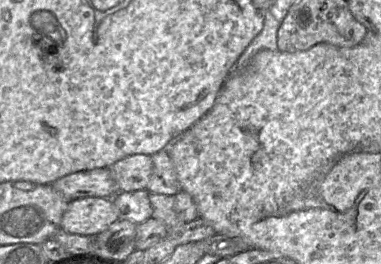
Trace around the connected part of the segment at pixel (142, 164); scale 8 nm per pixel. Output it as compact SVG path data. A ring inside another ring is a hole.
M134 154L127 156L110 167L119 192L145 190L153 169L150 155Z

